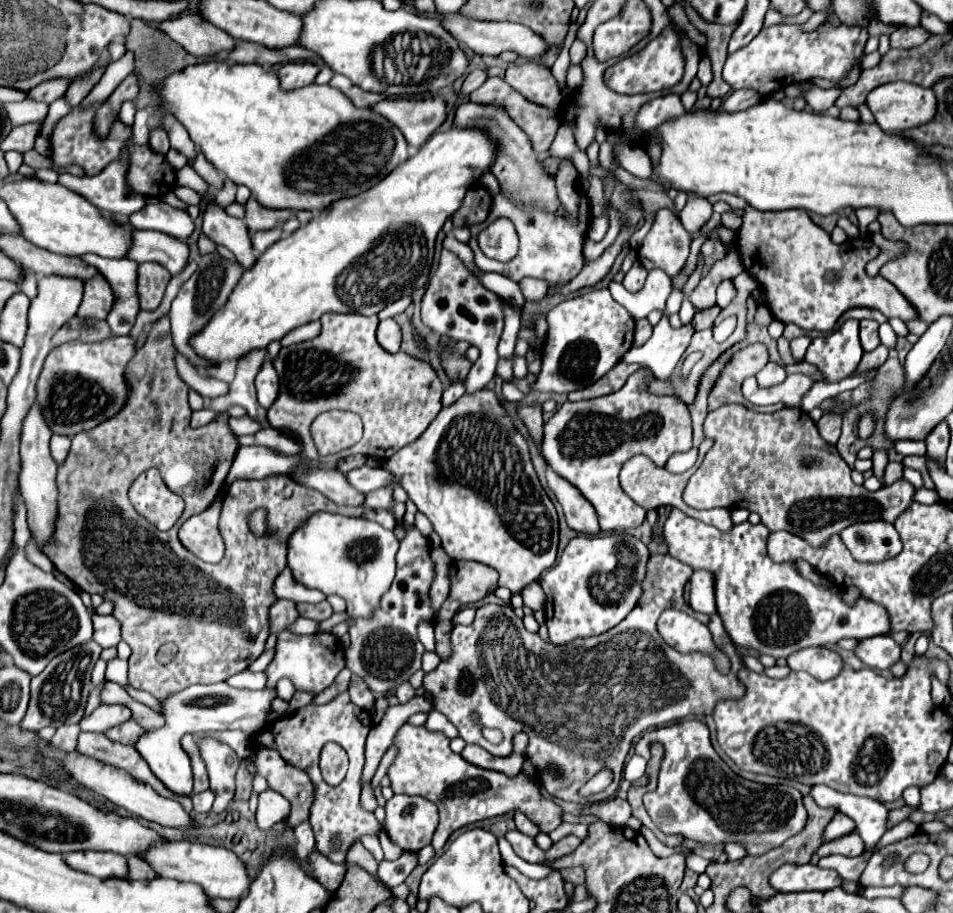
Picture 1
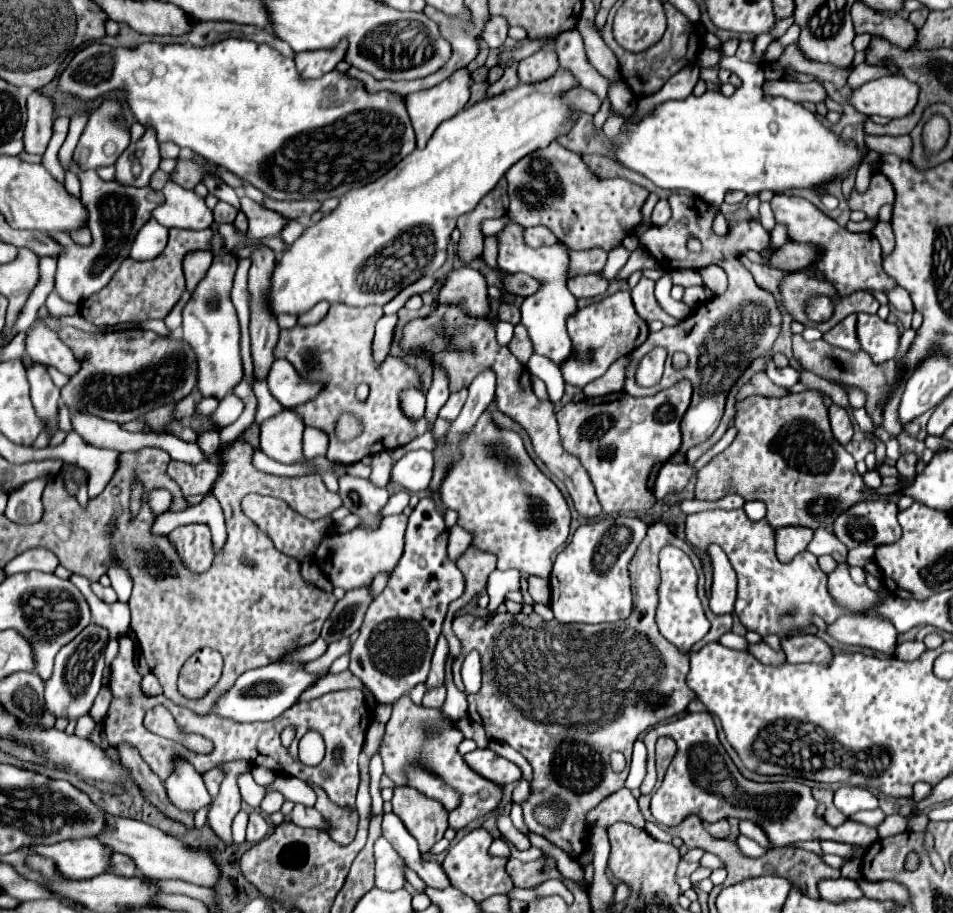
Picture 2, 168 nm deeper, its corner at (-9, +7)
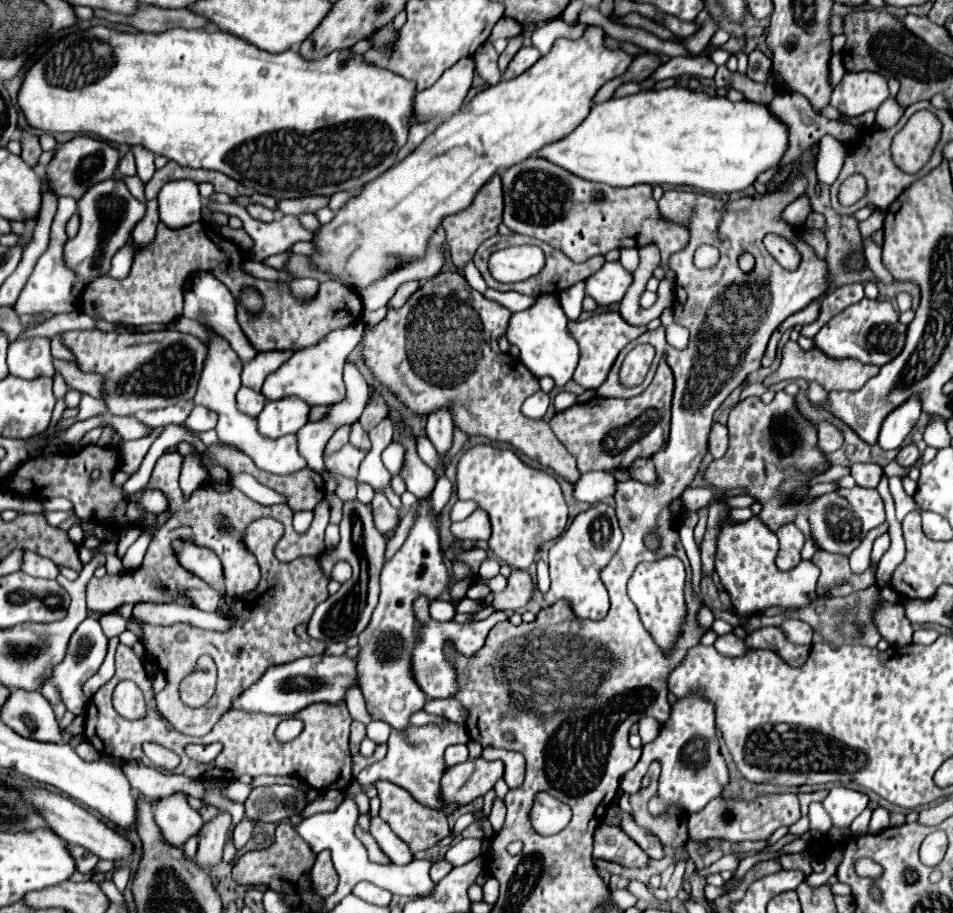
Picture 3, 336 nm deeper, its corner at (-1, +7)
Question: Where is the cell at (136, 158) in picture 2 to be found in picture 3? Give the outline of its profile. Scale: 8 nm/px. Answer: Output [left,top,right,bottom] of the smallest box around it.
[118,151,136,175]

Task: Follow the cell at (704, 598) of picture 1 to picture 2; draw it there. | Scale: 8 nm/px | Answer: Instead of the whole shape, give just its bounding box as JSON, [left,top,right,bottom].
[708,545,736,615]

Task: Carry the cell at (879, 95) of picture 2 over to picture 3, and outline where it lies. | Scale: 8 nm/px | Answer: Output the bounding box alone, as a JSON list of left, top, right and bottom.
[830,71,890,117]

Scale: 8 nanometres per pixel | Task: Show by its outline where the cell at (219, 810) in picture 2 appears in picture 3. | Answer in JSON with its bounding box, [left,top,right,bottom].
[194,811,232,869]

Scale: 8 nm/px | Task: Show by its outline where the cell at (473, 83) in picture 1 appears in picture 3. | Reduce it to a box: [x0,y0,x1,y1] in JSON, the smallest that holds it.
[532,19,588,55]

